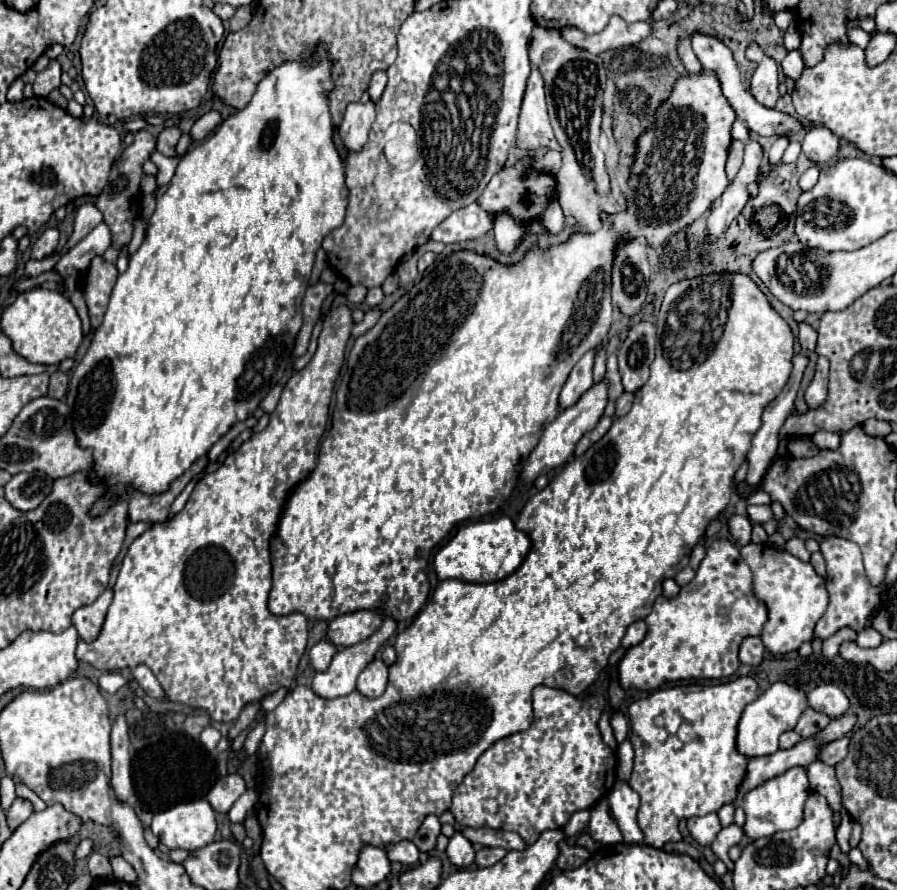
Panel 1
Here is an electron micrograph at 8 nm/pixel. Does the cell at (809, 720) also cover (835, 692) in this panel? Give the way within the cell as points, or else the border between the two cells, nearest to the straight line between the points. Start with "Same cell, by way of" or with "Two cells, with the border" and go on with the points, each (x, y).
Two cells, with the border (809, 706), (818, 713), (824, 713), (824, 715), (828, 715), (828, 717), (831, 717), (831, 720)

